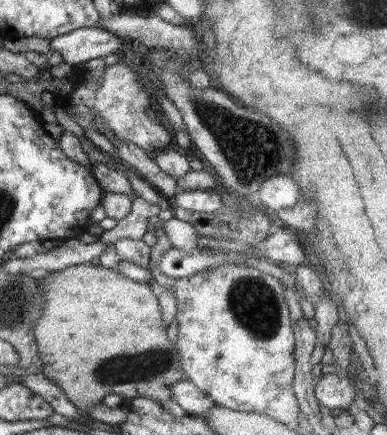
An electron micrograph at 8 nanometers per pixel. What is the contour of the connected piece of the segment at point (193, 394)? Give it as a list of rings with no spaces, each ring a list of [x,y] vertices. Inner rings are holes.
[[[186,379],[173,385],[172,400],[177,402],[187,415],[195,417],[204,417],[211,408],[217,406],[205,392]]]

